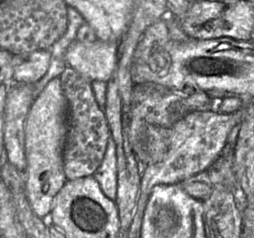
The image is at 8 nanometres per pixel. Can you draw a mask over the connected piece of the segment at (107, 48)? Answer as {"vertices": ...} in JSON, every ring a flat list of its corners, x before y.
{"vertices":[[96,39,92,43,74,41,67,49,67,65,93,81,108,82,115,70,118,42]]}

